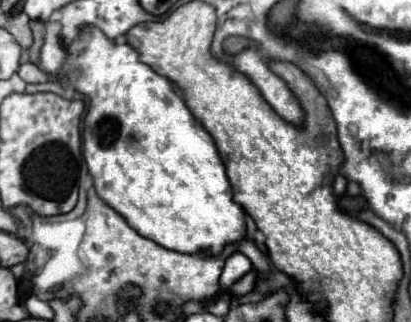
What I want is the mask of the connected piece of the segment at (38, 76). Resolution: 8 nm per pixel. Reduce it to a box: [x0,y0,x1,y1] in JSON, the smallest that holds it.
[18,63,50,83]

